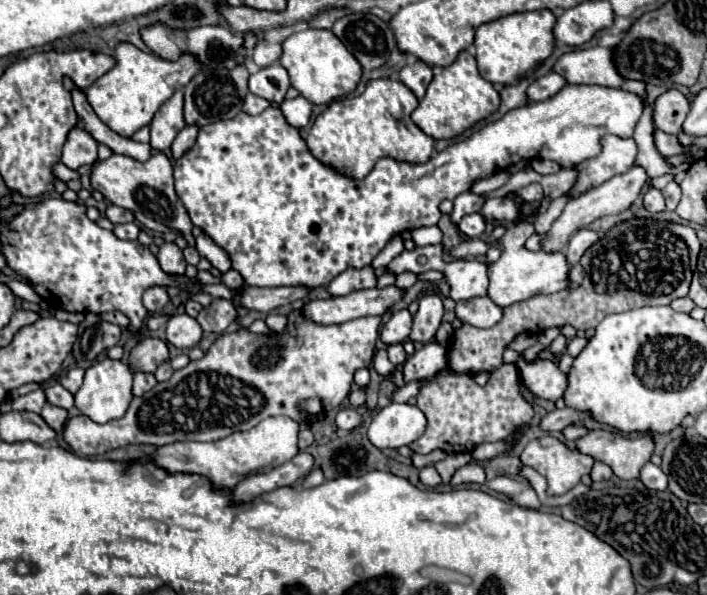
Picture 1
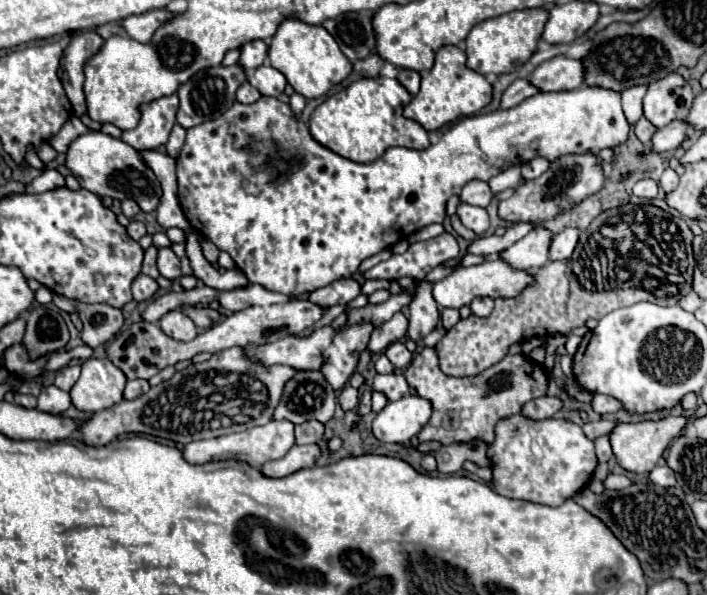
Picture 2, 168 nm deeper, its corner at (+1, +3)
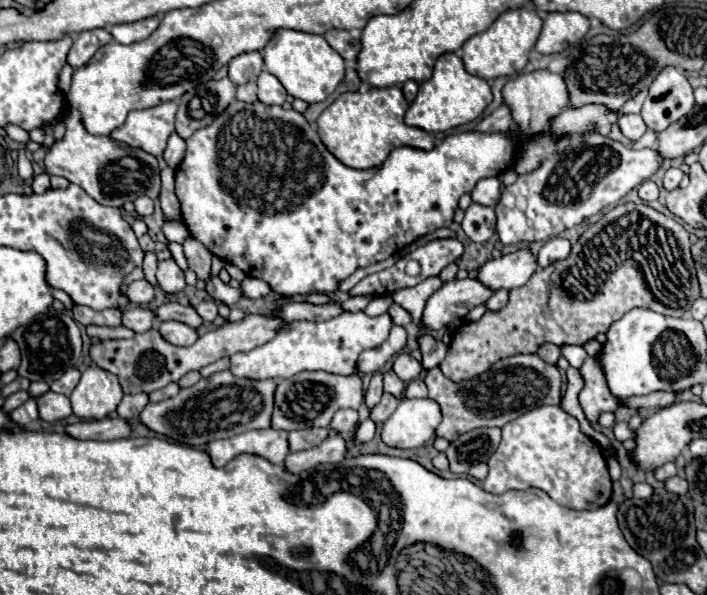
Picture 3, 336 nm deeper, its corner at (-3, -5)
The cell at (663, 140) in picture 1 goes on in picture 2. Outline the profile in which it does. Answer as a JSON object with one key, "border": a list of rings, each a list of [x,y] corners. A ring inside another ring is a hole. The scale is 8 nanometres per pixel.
{"border":[[[642,118],[642,120],[634,126],[634,132],[636,132],[636,136],[648,146],[648,138],[652,138],[652,134],[656,134],[656,128],[654,128],[646,118]]]}

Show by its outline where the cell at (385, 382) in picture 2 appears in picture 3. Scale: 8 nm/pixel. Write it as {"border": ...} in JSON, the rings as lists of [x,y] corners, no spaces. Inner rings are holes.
{"border":[[[384,394],[382,400],[370,410],[370,418],[372,418],[374,422],[384,422],[384,420],[396,410],[396,404],[398,404],[398,400],[396,400],[394,396]]]}

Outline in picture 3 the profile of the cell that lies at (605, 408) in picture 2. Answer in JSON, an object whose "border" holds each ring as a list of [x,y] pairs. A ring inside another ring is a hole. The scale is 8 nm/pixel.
{"border":[[[654,392],[648,396],[636,396],[624,400],[624,404],[632,408],[664,408],[670,406],[672,402],[676,402],[676,394],[668,394],[668,392]]]}

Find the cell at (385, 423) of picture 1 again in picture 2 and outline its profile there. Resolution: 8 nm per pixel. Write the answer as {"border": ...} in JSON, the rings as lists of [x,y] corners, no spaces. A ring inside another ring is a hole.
{"border":[[[402,396],[396,402],[388,402],[374,418],[372,432],[382,442],[408,442],[430,420],[432,406],[418,396]]]}

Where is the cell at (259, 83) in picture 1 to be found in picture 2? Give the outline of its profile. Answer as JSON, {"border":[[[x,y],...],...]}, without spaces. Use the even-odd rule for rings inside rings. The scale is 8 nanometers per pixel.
{"border":[[[262,64],[252,72],[248,82],[260,90],[262,96],[280,96],[286,88],[286,78],[282,72],[272,68],[270,64]]]}

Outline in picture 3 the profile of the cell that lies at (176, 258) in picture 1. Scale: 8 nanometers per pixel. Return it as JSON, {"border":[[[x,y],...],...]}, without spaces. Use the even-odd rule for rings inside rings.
{"border":[[[170,258],[170,260],[162,260],[158,262],[158,272],[156,272],[156,278],[158,278],[158,284],[164,292],[170,292],[170,294],[176,294],[180,292],[186,282],[184,282],[184,272],[178,268],[178,264]]]}

